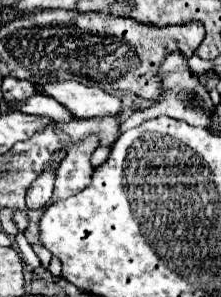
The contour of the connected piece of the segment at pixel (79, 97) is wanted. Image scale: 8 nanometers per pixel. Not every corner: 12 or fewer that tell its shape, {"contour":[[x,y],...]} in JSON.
{"contour":[[77,81],[49,83],[53,97],[81,119],[123,113],[117,95]]}

